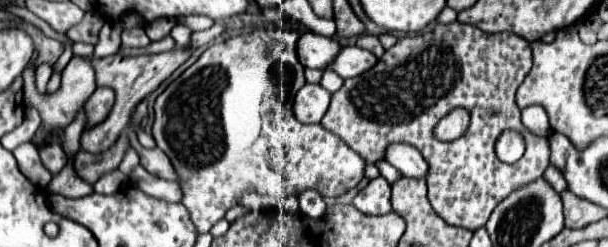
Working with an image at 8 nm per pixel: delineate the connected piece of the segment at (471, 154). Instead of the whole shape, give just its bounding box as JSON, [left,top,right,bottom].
[321,23,549,231]

